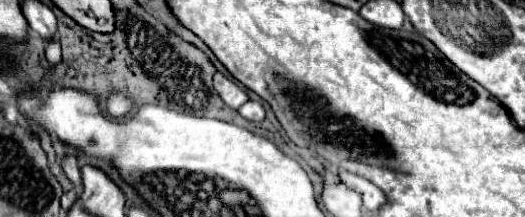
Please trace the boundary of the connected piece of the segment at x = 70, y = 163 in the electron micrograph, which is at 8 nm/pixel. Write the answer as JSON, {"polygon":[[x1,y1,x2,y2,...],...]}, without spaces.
{"polygon":[[65,155,63,159,61,159,61,167,63,167,63,171,65,171,65,175,69,177,69,181,75,185,75,189,77,189,77,193,81,193,81,167,79,167,79,161,77,161,77,157,75,155]]}

